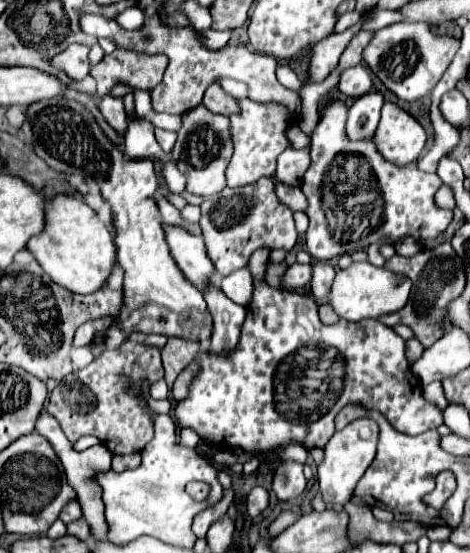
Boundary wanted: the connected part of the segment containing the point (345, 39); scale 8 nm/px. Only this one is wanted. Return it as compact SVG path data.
M362 16L362 20L356 26L348 28L346 32L334 34L330 38L320 40L320 44L314 44L312 54L310 54L310 62L308 62L308 80L306 80L308 84L322 82L322 80L326 80L332 74L332 70L338 66L340 54L348 46L350 38L356 32L360 32L360 26L362 26L364 20L366 20L366 16Z

